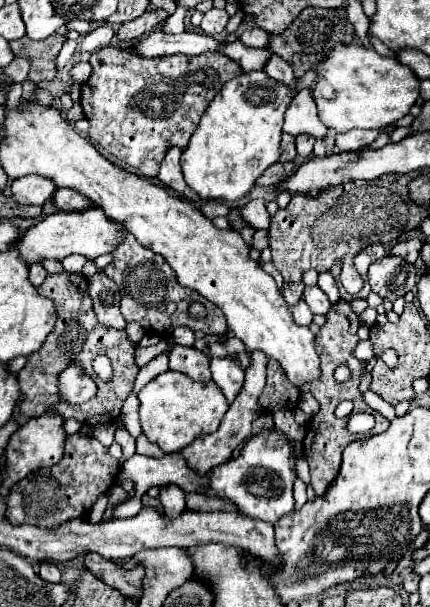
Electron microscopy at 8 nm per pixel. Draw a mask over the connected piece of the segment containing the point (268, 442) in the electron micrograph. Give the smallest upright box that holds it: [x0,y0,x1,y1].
[208,426,296,524]

